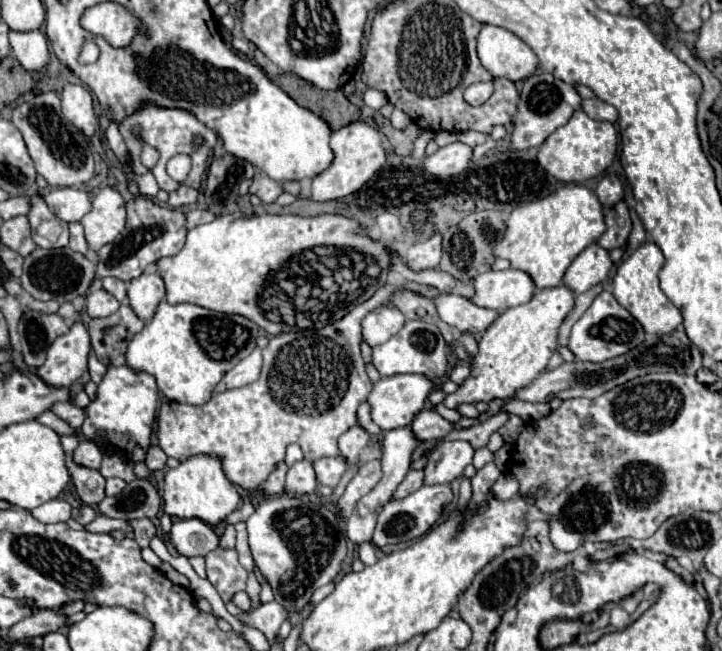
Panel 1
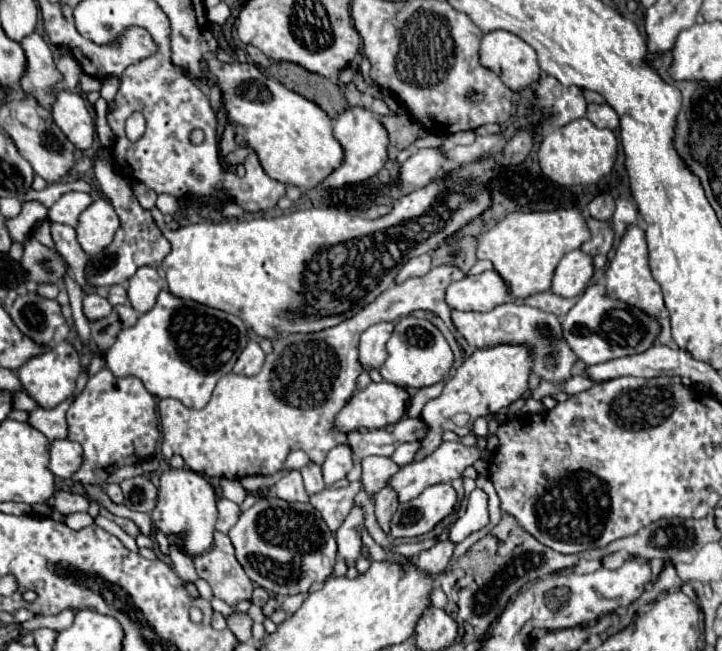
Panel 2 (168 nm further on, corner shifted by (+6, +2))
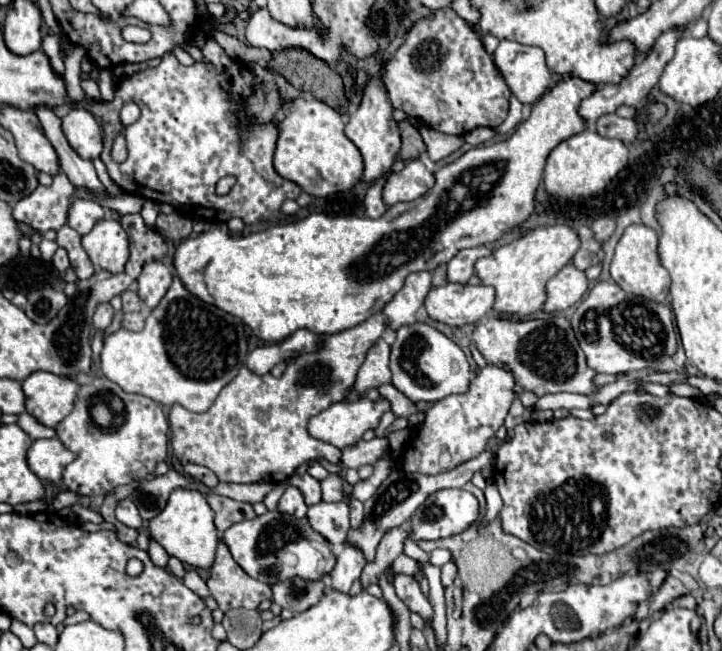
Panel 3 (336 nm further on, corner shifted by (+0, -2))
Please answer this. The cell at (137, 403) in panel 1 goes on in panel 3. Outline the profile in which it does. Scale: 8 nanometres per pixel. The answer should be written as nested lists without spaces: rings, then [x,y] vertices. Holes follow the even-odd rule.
[[[95,377],[91,383],[83,385],[77,393],[77,403],[73,411],[55,427],[57,437],[63,441],[67,449],[71,449],[77,459],[67,465],[63,483],[79,493],[79,495],[105,495],[109,489],[131,483],[137,477],[145,477],[155,471],[155,465],[167,457],[167,431],[169,423],[153,399],[139,393],[125,393],[119,385],[109,381],[107,377]]]

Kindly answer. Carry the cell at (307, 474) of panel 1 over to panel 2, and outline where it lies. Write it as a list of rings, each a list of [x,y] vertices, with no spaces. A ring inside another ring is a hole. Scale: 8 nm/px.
[[[291,471],[289,475],[281,477],[273,489],[275,489],[275,495],[283,501],[301,501],[301,503],[309,501],[309,495],[305,493],[303,479],[301,479],[299,471]]]

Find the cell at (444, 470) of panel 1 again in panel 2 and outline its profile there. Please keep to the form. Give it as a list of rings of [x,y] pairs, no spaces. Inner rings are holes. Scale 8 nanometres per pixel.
[[[441,443],[441,447],[425,457],[423,461],[417,461],[417,463],[407,463],[403,465],[389,481],[387,485],[397,493],[397,499],[399,503],[405,503],[405,501],[411,501],[415,499],[417,495],[423,493],[423,489],[431,487],[431,485],[437,485],[437,483],[451,483],[455,479],[459,479],[463,475],[463,471],[473,465],[477,459],[483,457],[483,451],[479,447],[465,447],[463,443]]]

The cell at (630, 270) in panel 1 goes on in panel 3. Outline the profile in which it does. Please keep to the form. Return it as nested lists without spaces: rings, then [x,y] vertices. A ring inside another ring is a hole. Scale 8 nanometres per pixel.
[[[631,225],[625,229],[623,237],[615,247],[611,261],[611,279],[625,291],[637,297],[645,297],[655,303],[665,303],[669,297],[669,277],[659,265],[657,257],[657,233],[645,225]]]

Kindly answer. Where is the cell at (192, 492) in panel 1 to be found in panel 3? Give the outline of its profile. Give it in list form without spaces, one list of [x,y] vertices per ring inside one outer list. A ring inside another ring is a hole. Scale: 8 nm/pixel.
[[[177,487],[165,505],[165,509],[149,521],[149,533],[159,545],[165,547],[165,551],[179,561],[199,567],[199,569],[209,569],[215,559],[215,549],[219,543],[219,535],[213,523],[213,509],[209,507],[207,499],[203,493],[197,489],[187,489],[187,487]]]

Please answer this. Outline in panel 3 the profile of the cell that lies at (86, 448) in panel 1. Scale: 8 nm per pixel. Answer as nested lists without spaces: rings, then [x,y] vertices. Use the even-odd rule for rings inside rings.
[[[37,439],[27,453],[31,471],[43,481],[61,481],[65,467],[75,457],[77,455],[69,451],[59,439]]]

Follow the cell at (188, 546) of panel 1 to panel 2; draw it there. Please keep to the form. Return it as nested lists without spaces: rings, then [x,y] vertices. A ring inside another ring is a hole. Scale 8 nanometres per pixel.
[[[171,545],[169,557],[171,557],[171,561],[173,561],[175,573],[177,573],[185,583],[195,583],[195,581],[197,581],[197,571],[195,571],[193,559],[191,559],[189,555],[185,555],[179,547]]]

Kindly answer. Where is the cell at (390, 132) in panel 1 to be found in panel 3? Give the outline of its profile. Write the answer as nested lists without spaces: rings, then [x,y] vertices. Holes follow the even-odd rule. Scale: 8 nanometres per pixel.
[[[401,121],[399,123],[399,133],[401,133],[401,141],[403,141],[401,153],[399,153],[401,159],[409,161],[409,159],[419,157],[425,151],[425,143],[423,143],[419,131],[413,125],[409,125],[407,121]]]

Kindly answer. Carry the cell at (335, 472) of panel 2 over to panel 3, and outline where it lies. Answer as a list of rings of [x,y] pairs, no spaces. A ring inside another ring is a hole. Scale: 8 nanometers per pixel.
[[[329,473],[323,481],[323,501],[341,501],[343,499],[343,475]]]

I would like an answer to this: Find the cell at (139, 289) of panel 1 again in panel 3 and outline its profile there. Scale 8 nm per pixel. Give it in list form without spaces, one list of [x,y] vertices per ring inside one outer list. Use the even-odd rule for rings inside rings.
[[[159,261],[147,263],[137,279],[137,293],[147,307],[157,307],[173,281],[171,271]]]

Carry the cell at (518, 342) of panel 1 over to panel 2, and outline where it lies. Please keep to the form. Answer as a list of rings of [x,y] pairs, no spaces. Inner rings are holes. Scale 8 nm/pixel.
[[[497,345],[491,349],[477,349],[455,373],[445,381],[443,393],[435,399],[431,399],[421,413],[421,419],[429,425],[427,435],[421,439],[421,447],[415,453],[413,461],[425,459],[429,453],[437,449],[443,441],[445,431],[453,431],[459,437],[465,437],[467,433],[473,431],[473,421],[479,417],[491,417],[499,413],[501,409],[509,407],[513,401],[517,401],[525,389],[527,389],[527,379],[533,367],[533,359],[523,345]],[[453,415],[469,415],[469,425],[459,427],[451,421]]]

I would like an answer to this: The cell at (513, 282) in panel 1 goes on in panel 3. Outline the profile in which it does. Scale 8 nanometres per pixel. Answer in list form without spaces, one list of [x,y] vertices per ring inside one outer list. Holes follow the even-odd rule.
[[[447,283],[433,287],[425,297],[431,319],[447,325],[473,325],[493,313],[495,289],[491,285]]]

